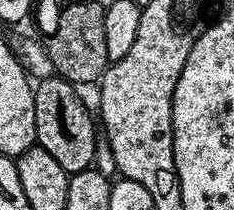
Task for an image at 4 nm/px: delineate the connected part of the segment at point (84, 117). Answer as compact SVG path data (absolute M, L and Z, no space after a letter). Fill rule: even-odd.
M62 77L54 78L47 79L35 87L35 142L61 164L61 169L65 169L68 176L73 176L78 171L88 170L94 164L91 162L95 159L97 119L92 108L90 111L83 104L83 99L79 96L80 88L76 84Z

